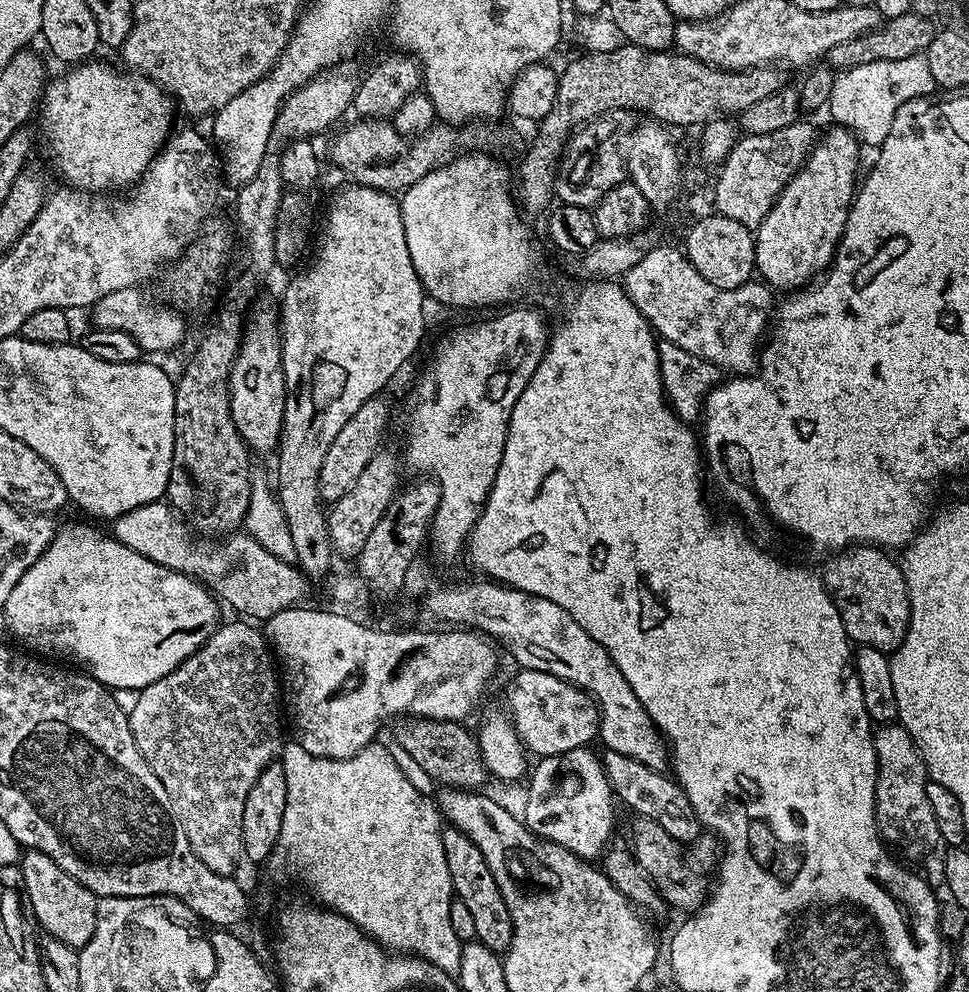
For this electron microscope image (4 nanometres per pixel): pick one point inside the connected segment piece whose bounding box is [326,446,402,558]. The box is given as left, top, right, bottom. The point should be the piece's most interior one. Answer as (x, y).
(351, 519)

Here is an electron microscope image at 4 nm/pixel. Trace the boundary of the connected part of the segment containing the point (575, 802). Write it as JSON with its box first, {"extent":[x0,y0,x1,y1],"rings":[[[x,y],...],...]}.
{"extent":[522,747,614,861],"rings":[[[587,747],[579,748],[578,750],[570,750],[562,756],[541,757],[536,762],[537,766],[530,778],[530,784],[526,794],[526,802],[524,804],[524,812],[522,811],[522,819],[524,823],[533,833],[535,833],[536,836],[540,836],[544,840],[554,841],[556,844],[562,845],[564,849],[570,850],[575,854],[575,856],[582,857],[586,861],[597,859],[603,855],[603,852],[607,849],[608,845],[606,844],[609,842],[614,828],[614,806],[612,804],[612,802],[614,803],[614,793],[612,786],[607,779],[607,775],[599,755],[597,753],[594,754],[592,751],[593,749]]]}

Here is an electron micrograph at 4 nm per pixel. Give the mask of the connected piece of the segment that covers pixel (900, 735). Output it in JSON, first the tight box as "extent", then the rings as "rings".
{"extent":[874,722,946,885],"rings":[[[898,722],[877,727],[874,735],[876,738],[876,828],[880,832],[880,839],[885,845],[895,849],[909,865],[919,869],[929,884],[943,885],[946,845],[942,833],[938,830],[934,810],[930,810],[930,798],[926,798],[926,786],[930,781],[920,751],[914,746],[910,734]]]}

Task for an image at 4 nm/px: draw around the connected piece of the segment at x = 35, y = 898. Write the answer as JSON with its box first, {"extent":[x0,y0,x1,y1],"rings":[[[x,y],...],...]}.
{"extent":[18,851,97,950],"rings":[[[25,851],[19,859],[18,867],[24,879],[22,891],[30,912],[32,908],[34,920],[36,915],[37,922],[45,928],[43,931],[58,938],[58,942],[66,942],[66,946],[77,950],[84,948],[86,942],[94,938],[97,896],[41,852]]]}

